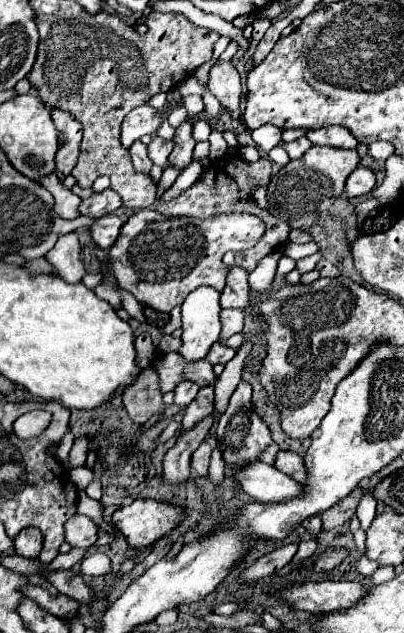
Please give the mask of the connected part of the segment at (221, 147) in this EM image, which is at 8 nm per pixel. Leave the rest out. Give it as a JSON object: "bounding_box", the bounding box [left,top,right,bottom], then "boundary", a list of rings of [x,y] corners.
{"bounding_box":[208,131,228,159],"boundary":[[[212,131],[212,135],[210,135],[208,141],[210,141],[210,155],[208,155],[208,159],[218,159],[218,157],[226,155],[228,143],[224,141],[224,137],[222,137],[220,131]]]}

